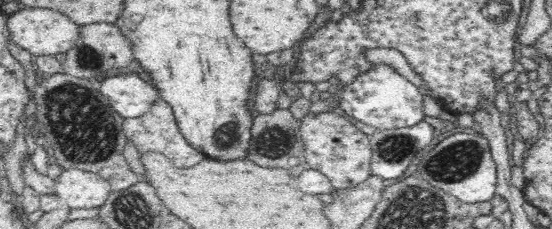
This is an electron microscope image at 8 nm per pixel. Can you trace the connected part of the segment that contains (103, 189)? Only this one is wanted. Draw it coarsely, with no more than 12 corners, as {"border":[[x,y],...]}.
{"border":[[60,170],[55,195],[67,209],[94,209],[113,192],[91,171]]}

